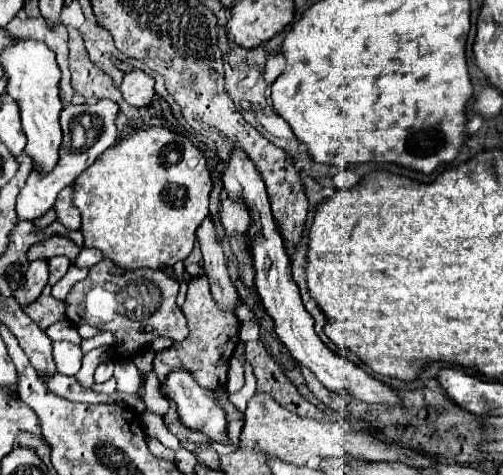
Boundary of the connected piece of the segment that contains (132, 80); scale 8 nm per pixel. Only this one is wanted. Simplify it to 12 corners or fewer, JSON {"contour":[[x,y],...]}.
{"contour":[[143,70],[125,74],[119,90],[129,104],[147,106],[155,80]]}

